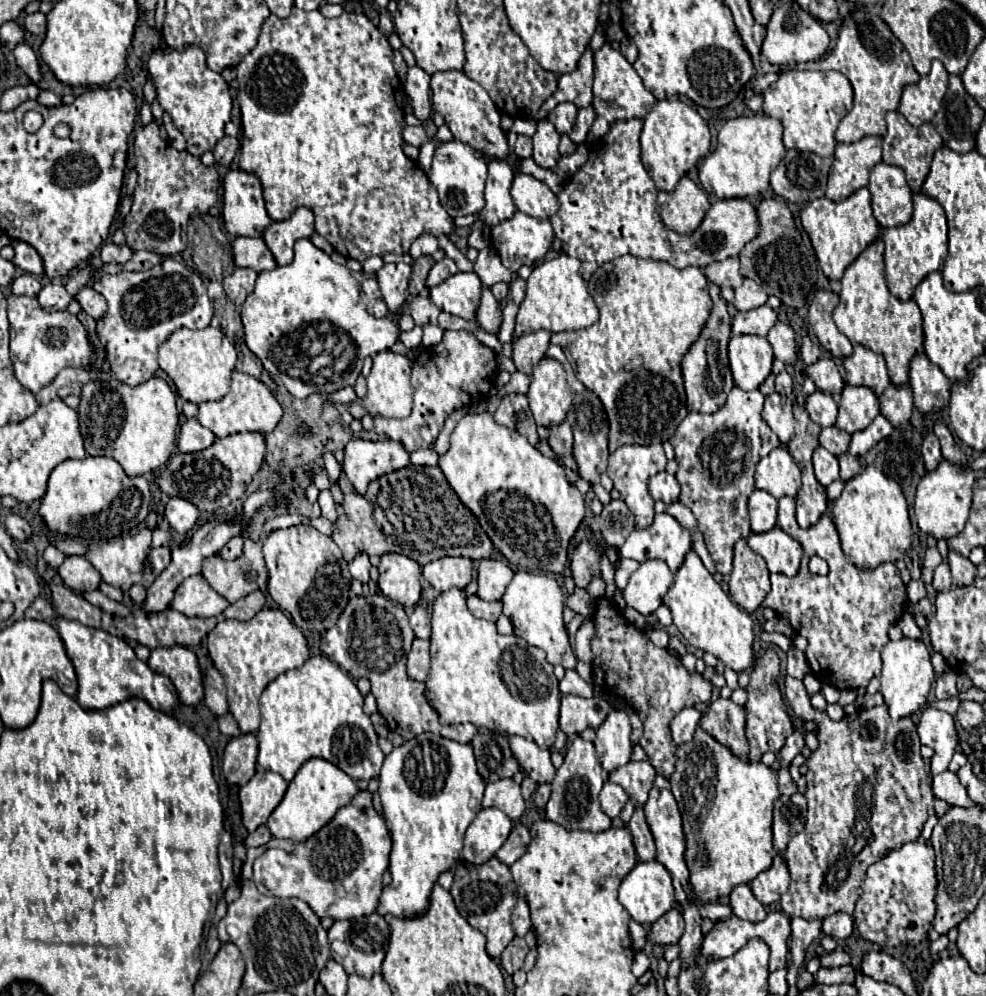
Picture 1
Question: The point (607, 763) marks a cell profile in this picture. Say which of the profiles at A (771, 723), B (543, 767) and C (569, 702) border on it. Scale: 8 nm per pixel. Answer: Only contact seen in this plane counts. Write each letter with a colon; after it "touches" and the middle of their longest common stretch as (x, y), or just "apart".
A: apart
B: apart
C: touches (605, 718)

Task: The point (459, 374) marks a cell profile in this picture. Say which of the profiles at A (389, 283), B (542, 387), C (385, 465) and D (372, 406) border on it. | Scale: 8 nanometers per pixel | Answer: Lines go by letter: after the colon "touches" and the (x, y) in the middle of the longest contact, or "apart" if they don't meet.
A: apart
B: apart
C: touches (399, 441)
D: touches (412, 399)

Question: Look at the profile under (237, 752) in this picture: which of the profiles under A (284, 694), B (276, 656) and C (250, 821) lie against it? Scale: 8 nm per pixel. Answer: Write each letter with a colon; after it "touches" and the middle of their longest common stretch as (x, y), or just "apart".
A: touches (257, 749)
B: touches (247, 733)
C: touches (251, 778)

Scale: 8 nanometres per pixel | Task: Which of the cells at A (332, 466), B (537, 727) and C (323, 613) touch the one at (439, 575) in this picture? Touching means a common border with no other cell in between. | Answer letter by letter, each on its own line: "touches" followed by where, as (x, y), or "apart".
A: apart
B: touches (452, 587)
C: apart

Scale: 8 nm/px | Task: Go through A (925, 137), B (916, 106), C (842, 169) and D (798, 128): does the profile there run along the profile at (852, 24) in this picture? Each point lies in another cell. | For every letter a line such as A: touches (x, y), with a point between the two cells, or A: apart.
A: touches (885, 120)
B: touches (902, 91)
C: touches (860, 139)
D: touches (849, 83)

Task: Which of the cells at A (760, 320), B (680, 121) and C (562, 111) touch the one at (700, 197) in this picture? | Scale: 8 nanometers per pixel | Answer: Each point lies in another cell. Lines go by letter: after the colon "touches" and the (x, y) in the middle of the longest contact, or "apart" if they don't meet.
A: apart
B: touches (676, 185)
C: apart

